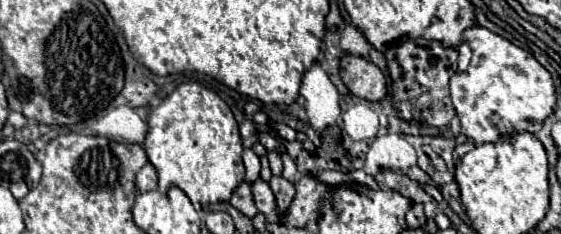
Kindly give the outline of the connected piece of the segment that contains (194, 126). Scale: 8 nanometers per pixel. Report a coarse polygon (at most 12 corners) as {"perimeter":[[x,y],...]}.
{"perimeter":[[181,83],[143,147],[161,191],[229,201],[245,181],[227,103]]}

